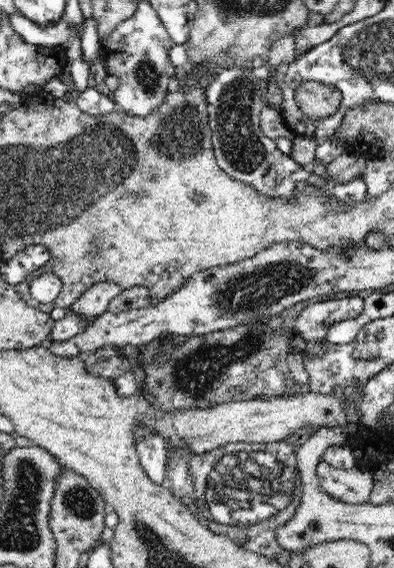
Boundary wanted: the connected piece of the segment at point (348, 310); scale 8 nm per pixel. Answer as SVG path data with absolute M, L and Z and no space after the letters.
M359 296L318 301L302 309L294 329L307 342L324 341L331 325L358 317L363 307L364 298Z

